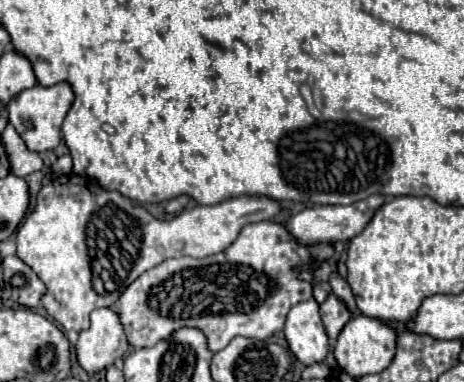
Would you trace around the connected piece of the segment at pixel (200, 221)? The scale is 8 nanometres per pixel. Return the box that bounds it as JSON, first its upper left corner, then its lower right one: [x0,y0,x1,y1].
[17,175,279,331]

